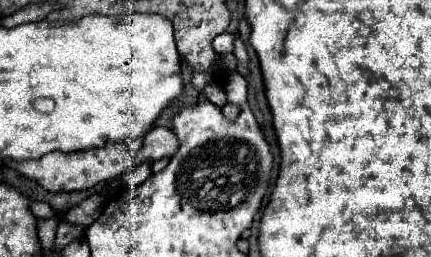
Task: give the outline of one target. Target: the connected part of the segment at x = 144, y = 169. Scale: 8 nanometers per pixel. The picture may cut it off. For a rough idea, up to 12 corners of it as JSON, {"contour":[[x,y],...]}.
{"contour":[[150,162],[124,174],[122,180],[130,186],[142,184],[152,174]]}

